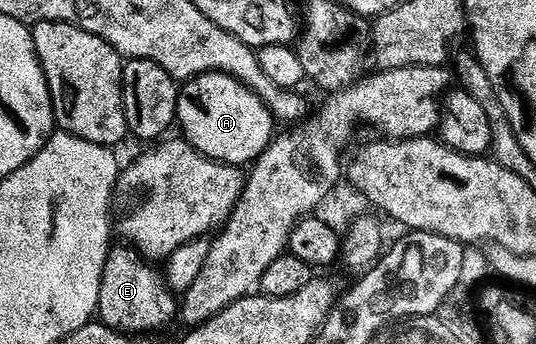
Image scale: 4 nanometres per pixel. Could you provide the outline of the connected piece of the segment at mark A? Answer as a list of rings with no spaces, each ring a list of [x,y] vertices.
[[[203,73],[194,77],[180,90],[176,108],[178,129],[181,129],[183,140],[189,141],[203,157],[226,165],[248,167],[255,163],[274,140],[272,112],[264,106],[264,101],[253,89],[247,89],[242,82],[236,81],[227,73]]]

